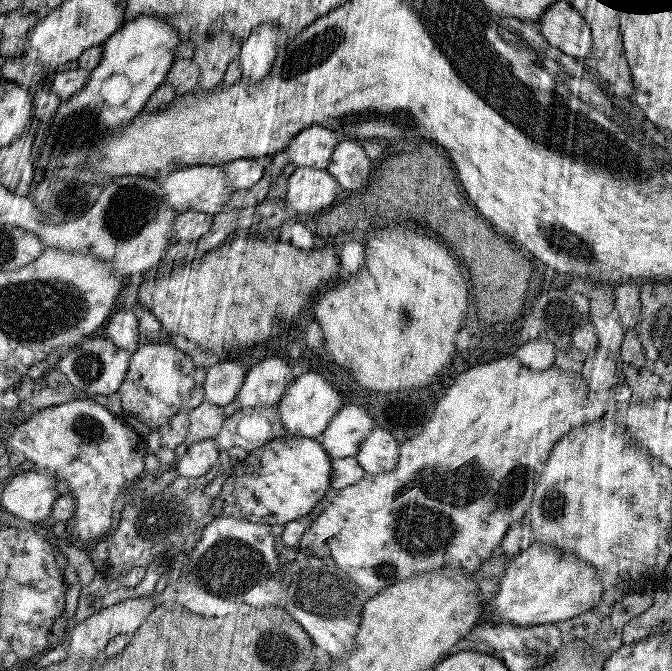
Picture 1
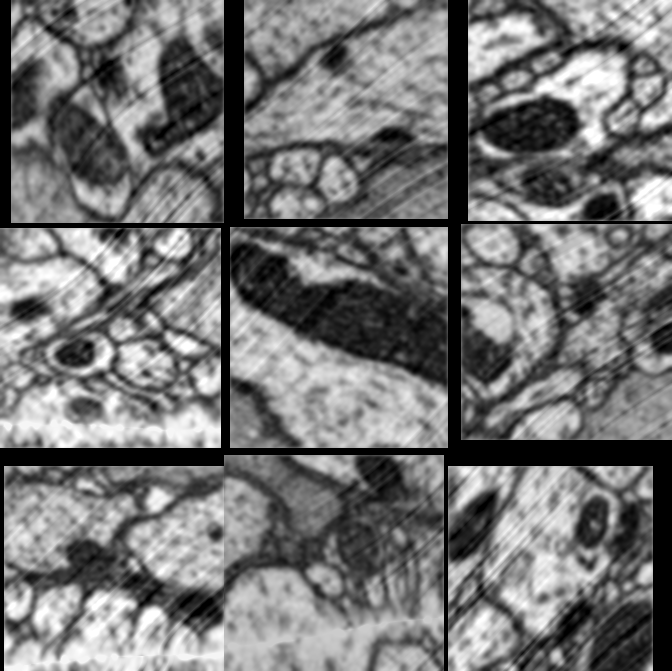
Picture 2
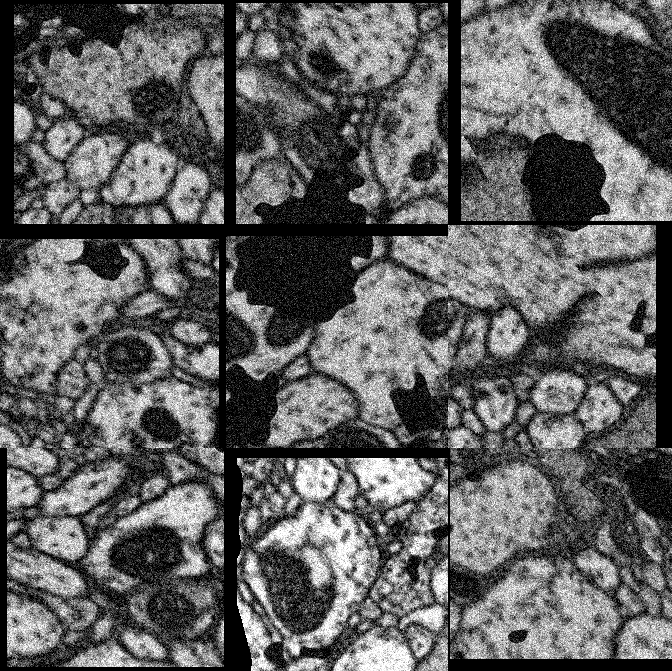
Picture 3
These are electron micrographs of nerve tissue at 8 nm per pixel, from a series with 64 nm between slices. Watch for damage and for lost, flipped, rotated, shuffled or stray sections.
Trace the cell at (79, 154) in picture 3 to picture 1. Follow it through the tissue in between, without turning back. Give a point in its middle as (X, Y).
(266, 383)

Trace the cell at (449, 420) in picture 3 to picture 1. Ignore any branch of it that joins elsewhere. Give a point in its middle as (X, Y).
(200, 188)

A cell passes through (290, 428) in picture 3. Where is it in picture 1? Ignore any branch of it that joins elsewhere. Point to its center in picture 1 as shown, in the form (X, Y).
(546, 583)

